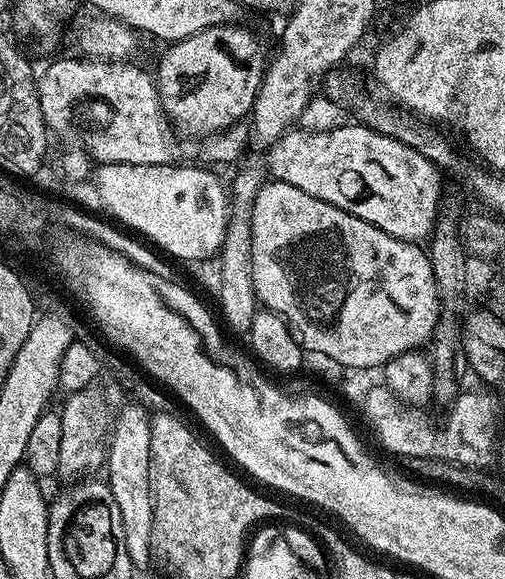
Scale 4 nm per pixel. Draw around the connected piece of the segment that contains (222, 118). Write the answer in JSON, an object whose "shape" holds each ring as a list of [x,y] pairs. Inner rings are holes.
{"shape":[[[239,25],[207,27],[166,47],[154,81],[163,112],[180,133],[211,135],[250,115],[266,71],[267,54],[258,36]]]}

